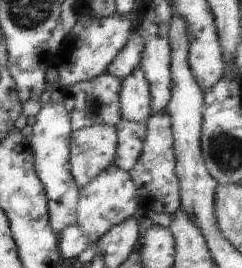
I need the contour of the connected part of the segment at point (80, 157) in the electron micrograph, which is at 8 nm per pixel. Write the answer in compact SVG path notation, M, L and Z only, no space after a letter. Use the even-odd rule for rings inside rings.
M96 124L70 134L70 173L79 188L113 164L117 150L116 126Z

